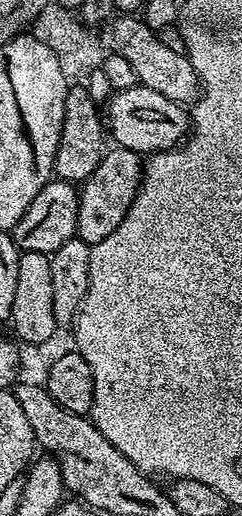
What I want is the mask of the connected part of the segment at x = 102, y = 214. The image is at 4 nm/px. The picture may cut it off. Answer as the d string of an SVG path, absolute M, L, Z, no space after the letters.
M115 146L104 153L101 164L93 168L93 176L78 187L79 211L77 212L77 237L88 246L96 246L105 236L125 220L125 212L139 195L140 185L145 177L145 162L140 154L129 148Z

